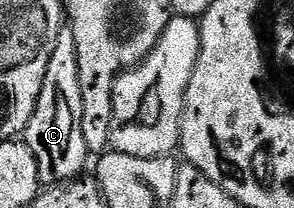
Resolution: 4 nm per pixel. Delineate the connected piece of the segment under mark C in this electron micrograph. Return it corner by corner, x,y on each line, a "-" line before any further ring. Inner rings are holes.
62,29
50,49
48,69
40,85
40,97
24,132
26,148
36,163
39,184
65,183
83,174
82,166
88,160
88,152
82,136
81,102
75,41
68,29

